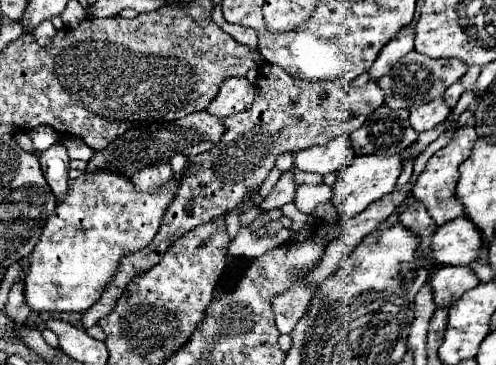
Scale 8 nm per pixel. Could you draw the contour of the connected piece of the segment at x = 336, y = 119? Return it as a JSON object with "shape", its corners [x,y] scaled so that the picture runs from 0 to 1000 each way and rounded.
{"shape":[[[528,170],[520,186],[516,263],[508,296],[448,323],[452,378],[440,395],[431,395],[427,411],[379,427],[371,477],[363,482],[363,510],[351,532],[351,548],[327,592],[327,614],[310,658],[286,685],[274,685],[242,707],[234,751],[210,784],[202,822],[194,822],[173,855],[165,855],[165,893],[181,899],[198,888],[206,866],[226,855],[234,811],[250,800],[258,767],[266,767],[274,745],[286,745],[290,734],[302,734],[306,723],[323,718],[323,701],[335,690],[339,668],[355,658],[355,647],[367,647],[371,636],[403,614],[415,614],[419,603],[456,586],[460,575],[492,553],[492,542],[504,526],[532,504],[565,422],[649,400],[685,367],[714,362],[734,340],[738,318],[750,301],[758,301],[770,279],[774,252],[766,252],[766,236],[758,225],[742,225],[722,241],[698,225],[681,268],[681,219],[601,219],[577,203],[573,186],[544,170]]]}

